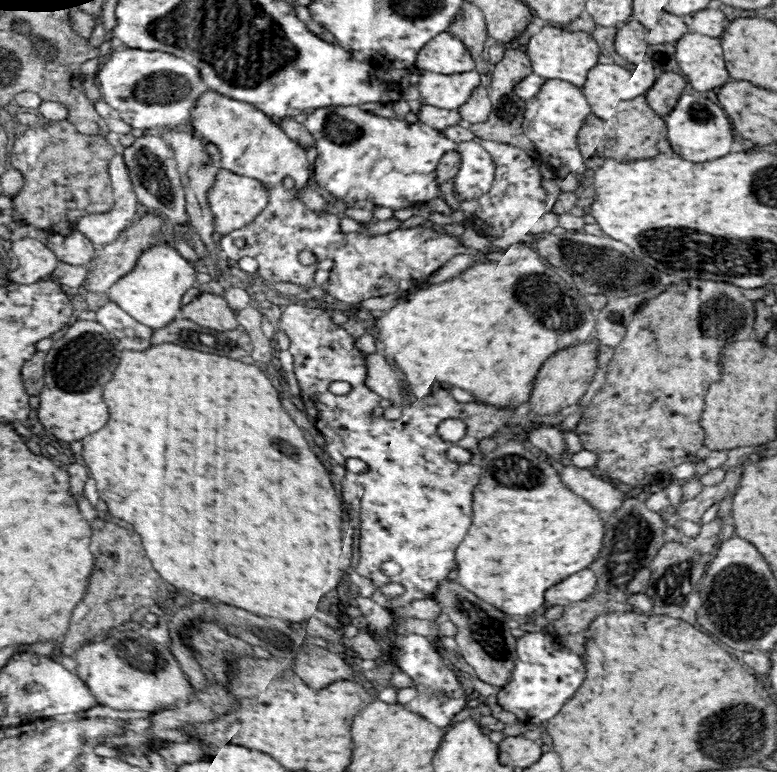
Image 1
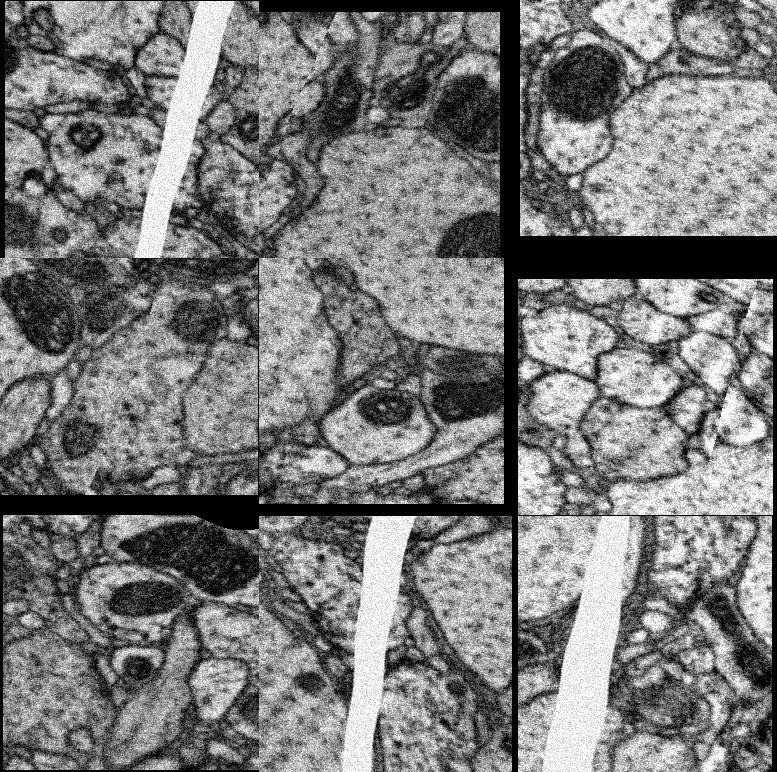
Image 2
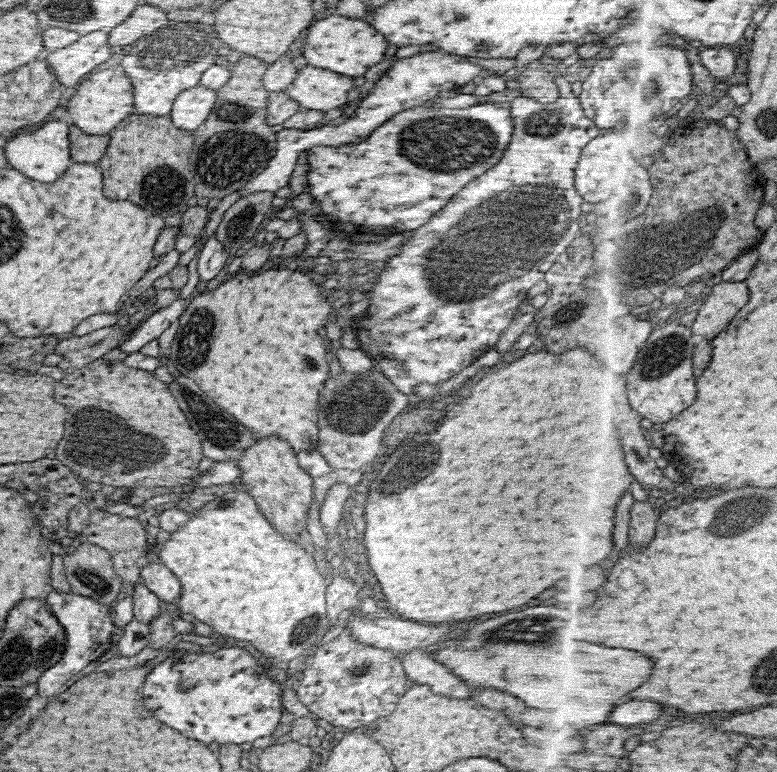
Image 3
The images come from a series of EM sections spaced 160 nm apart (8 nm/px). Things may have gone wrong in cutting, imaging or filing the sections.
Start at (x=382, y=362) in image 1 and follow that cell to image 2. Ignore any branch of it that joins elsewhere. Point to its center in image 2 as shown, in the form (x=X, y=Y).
(x=416, y=625)

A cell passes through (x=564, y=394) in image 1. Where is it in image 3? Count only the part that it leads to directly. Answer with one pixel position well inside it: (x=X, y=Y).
(x=271, y=473)

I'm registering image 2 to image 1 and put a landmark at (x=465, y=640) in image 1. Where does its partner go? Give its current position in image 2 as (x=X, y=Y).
(x=729, y=672)

